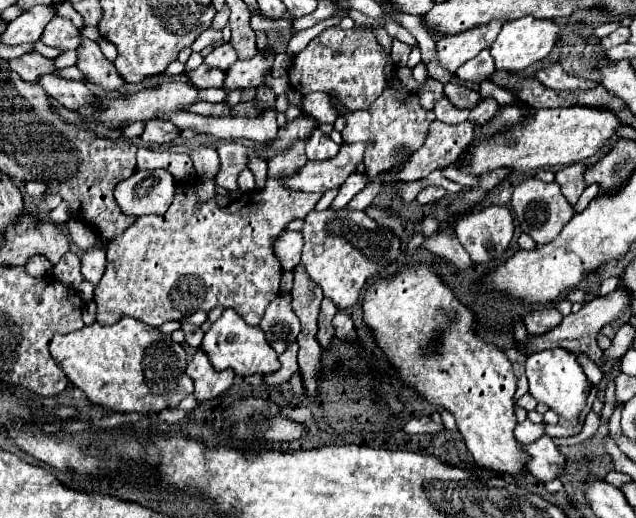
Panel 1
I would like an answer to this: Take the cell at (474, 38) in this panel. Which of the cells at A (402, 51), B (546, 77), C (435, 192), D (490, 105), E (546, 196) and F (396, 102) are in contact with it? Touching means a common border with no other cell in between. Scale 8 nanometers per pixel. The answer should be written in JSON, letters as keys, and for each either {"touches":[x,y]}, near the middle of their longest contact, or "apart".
{"A":"apart","B":"apart","C":"apart","D":"apart","E":"apart","F":"apart"}

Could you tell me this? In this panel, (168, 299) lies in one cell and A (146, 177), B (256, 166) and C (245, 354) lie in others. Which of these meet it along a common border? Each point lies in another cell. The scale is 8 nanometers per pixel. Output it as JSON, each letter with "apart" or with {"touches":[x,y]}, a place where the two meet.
{"A":{"touches":[168,207]},"B":{"touches":[267,175]},"C":{"touches":[241,316]}}

